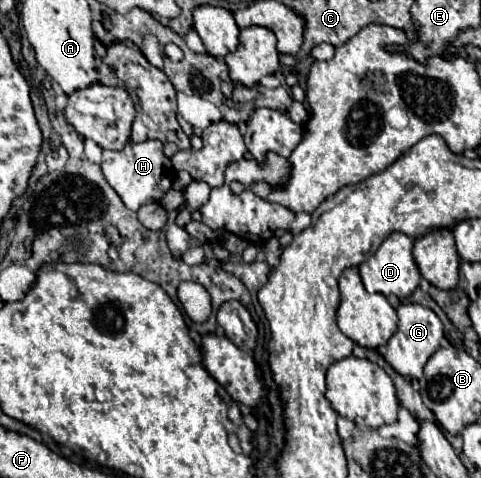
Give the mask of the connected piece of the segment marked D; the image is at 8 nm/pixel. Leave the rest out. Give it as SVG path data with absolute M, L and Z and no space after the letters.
M398 231L392 233L392 235L388 235L388 237L382 241L382 245L378 247L378 251L376 251L372 257L368 257L368 259L358 267L366 291L368 291L368 293L382 293L382 295L386 295L386 297L388 297L388 295L396 295L396 297L400 297L400 299L410 297L410 295L414 293L414 289L418 287L420 279L422 279L420 269L418 269L418 265L416 265L414 257L412 257L412 247L414 247L414 243L412 243L412 239L410 239L408 235L398 233Z

